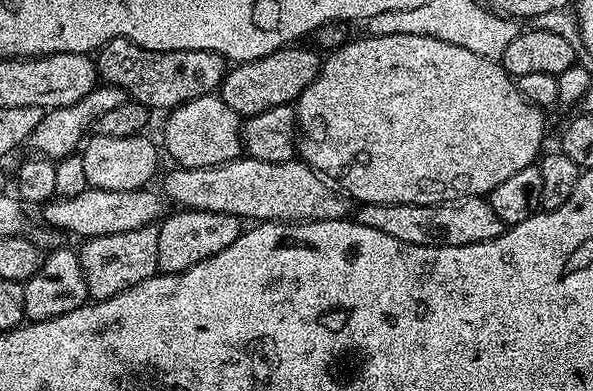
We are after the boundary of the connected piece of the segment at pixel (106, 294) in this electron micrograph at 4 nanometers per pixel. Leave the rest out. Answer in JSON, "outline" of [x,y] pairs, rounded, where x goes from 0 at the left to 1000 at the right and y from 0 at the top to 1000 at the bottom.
{"outline":[[[250,573],[234,588],[214,588],[214,598],[180,598],[145,611],[133,634],[140,711],[147,711],[147,742],[159,770],[179,767],[248,711],[266,703],[268,588],[265,573]]]}

